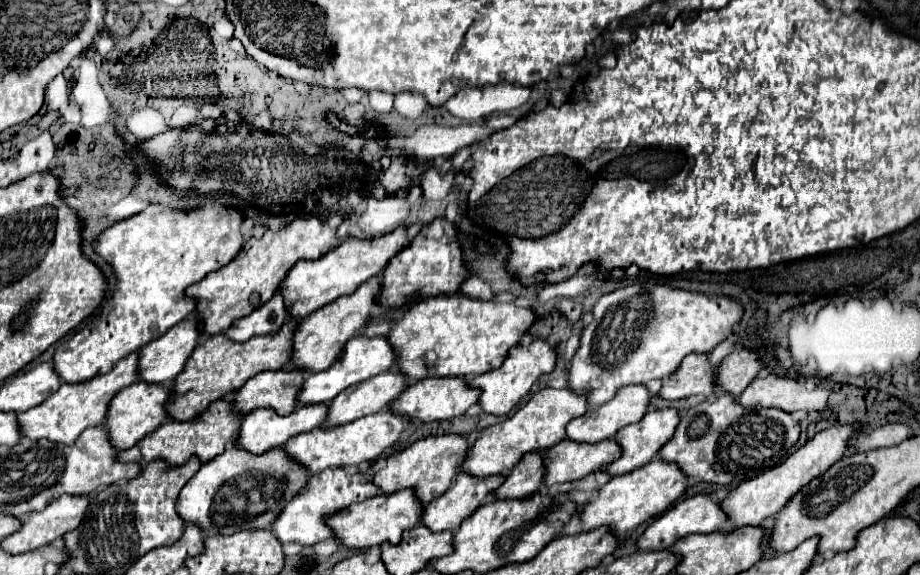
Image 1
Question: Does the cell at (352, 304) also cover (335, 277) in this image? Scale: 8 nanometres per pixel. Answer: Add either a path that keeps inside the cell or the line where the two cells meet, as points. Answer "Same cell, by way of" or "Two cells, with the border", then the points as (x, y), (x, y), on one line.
Two cells, with the border (329, 304), (338, 298), (353, 294), (354, 290), (357, 290), (358, 286), (363, 284)

